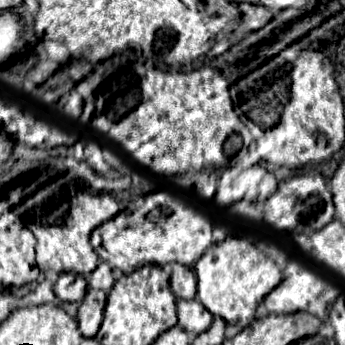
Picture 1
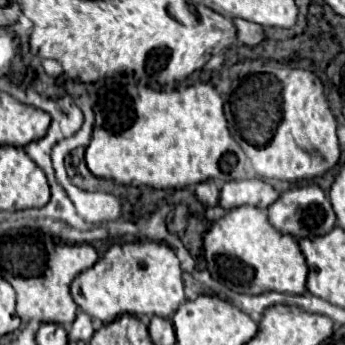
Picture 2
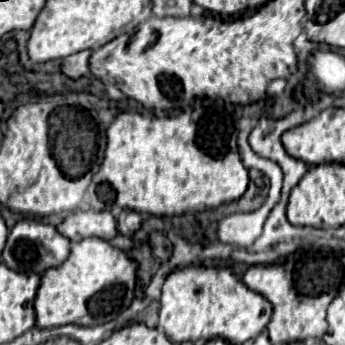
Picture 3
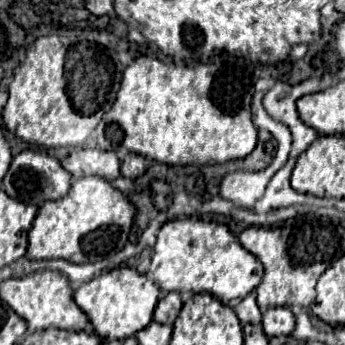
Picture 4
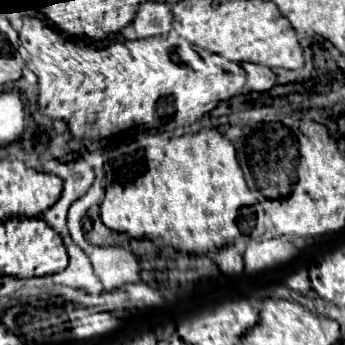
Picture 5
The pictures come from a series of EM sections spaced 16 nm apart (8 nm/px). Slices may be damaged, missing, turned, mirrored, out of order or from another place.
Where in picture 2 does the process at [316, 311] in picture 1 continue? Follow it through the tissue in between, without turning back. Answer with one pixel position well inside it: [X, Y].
[288, 335]

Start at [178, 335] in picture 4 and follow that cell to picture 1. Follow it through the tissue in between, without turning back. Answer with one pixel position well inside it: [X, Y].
[140, 307]

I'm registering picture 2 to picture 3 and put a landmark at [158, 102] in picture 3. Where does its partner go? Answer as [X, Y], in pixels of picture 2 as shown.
[171, 75]

